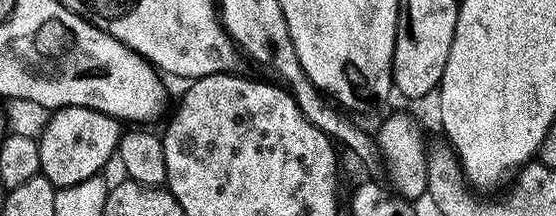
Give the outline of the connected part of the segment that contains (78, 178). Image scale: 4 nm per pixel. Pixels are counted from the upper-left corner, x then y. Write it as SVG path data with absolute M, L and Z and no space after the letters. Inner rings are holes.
M61 107L52 113L51 119L37 134L39 143L39 168L56 188L76 186L96 177L99 169L110 158L116 157L121 135L121 122L107 117L101 111L87 107Z

